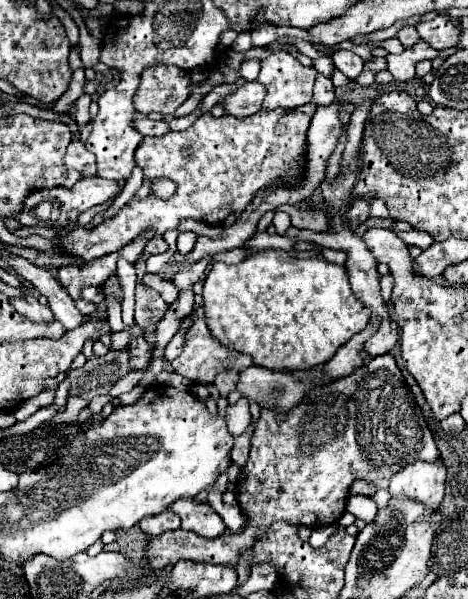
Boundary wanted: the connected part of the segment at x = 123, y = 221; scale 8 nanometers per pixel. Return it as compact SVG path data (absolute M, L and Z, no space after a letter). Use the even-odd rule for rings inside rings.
M315 103L301 105L295 111L285 111L285 109L275 109L275 111L257 111L255 115L249 117L233 117L225 115L221 119L215 119L211 113L205 113L199 117L189 129L185 131L171 131L161 137L145 137L141 145L137 147L135 161L143 169L145 177L151 181L155 177L167 177L177 185L175 195L169 201L157 199L155 195L149 195L143 201L131 199L115 217L95 225L95 227L73 227L65 237L57 239L57 245L61 251L73 257L83 257L85 261L97 259L103 255L109 255L113 251L119 251L127 243L131 243L135 237L139 237L145 229L153 229L157 237L163 237L165 231L177 229L181 219L197 219L209 225L219 225L225 221L227 215L231 213L243 213L245 207L253 201L259 189L263 189L267 183L275 185L295 185L303 177L303 159L305 159L305 137L309 129L309 121L315 113Z

